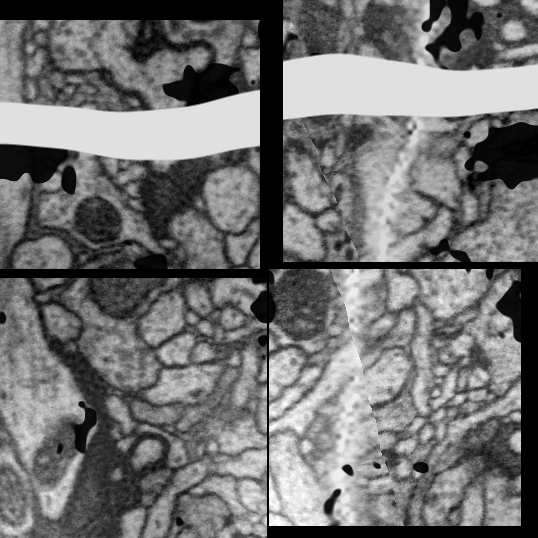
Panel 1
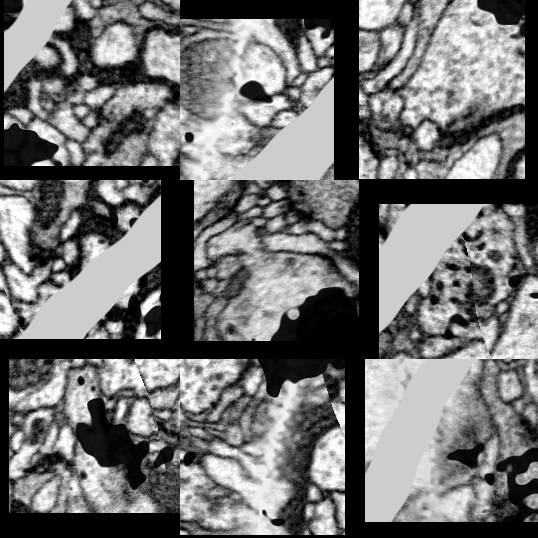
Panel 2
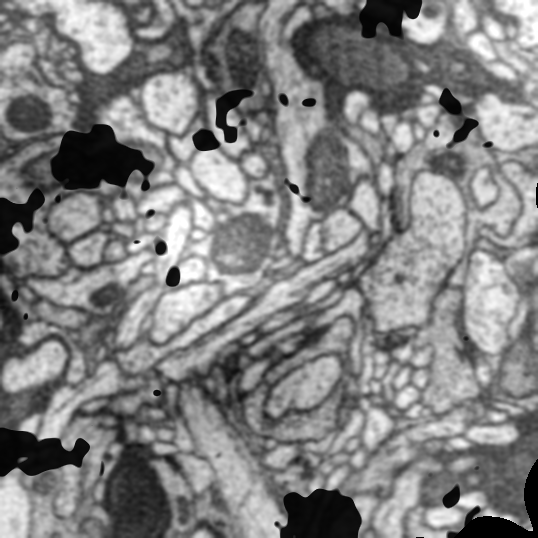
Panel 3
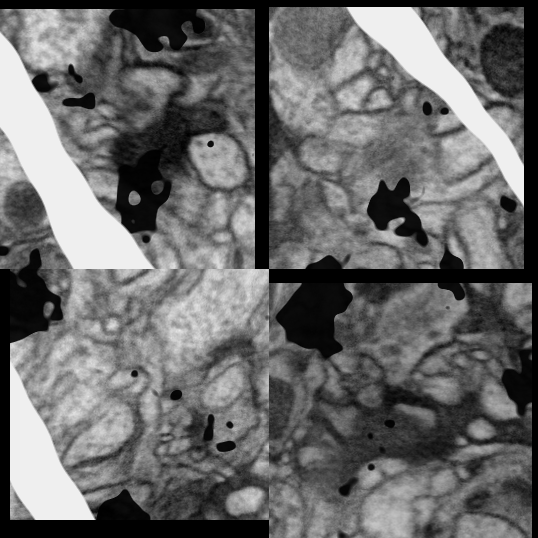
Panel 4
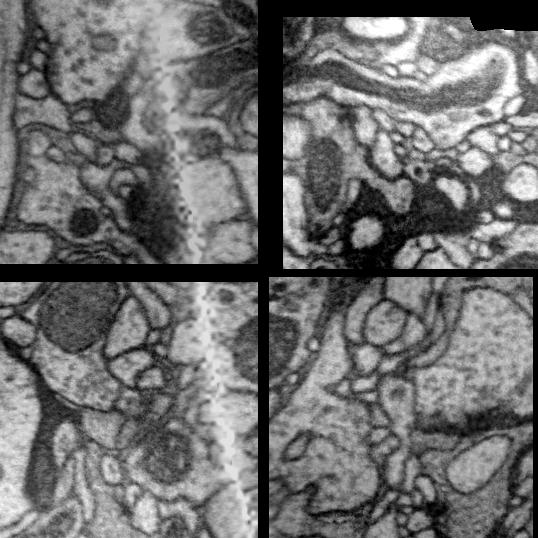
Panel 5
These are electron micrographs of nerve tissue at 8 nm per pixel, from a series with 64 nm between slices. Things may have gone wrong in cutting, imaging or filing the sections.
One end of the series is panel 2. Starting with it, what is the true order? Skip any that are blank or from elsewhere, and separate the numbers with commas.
2, 5, 4, 1, 3

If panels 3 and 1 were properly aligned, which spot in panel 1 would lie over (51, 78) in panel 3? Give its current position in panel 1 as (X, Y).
(113, 180)

